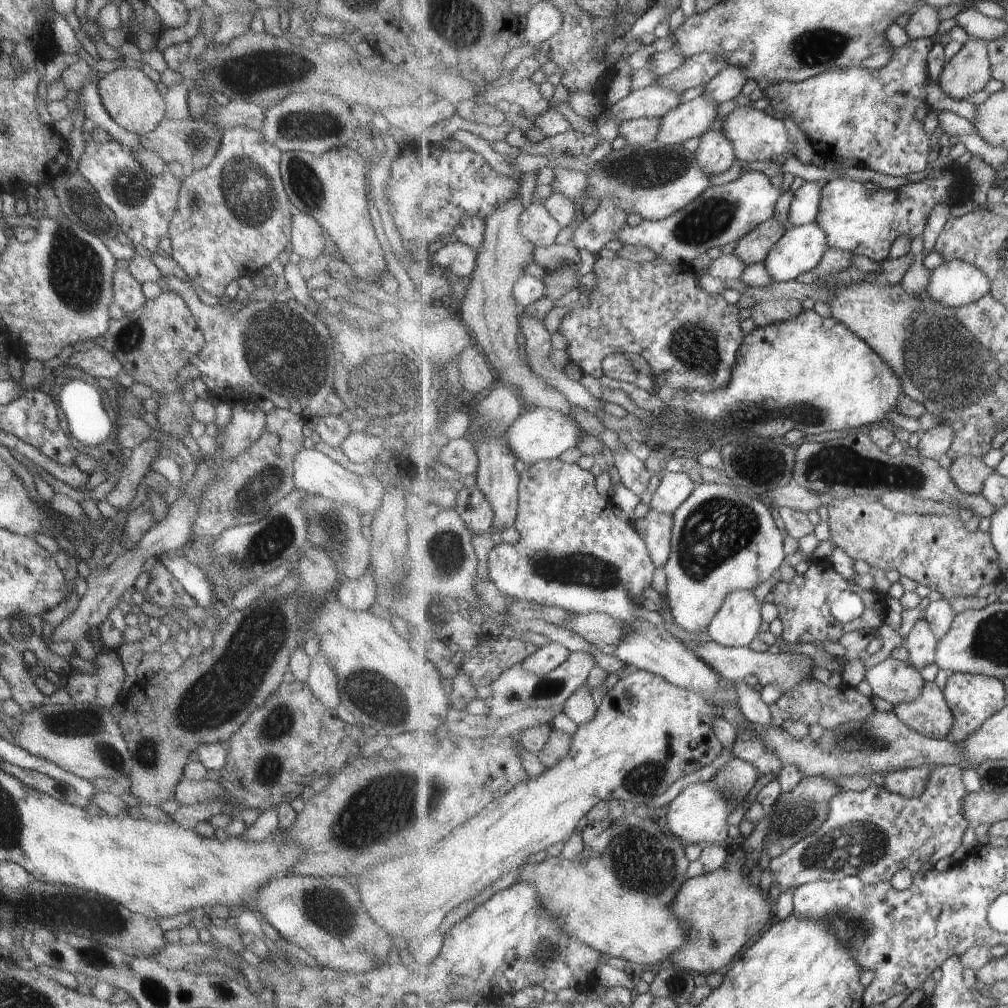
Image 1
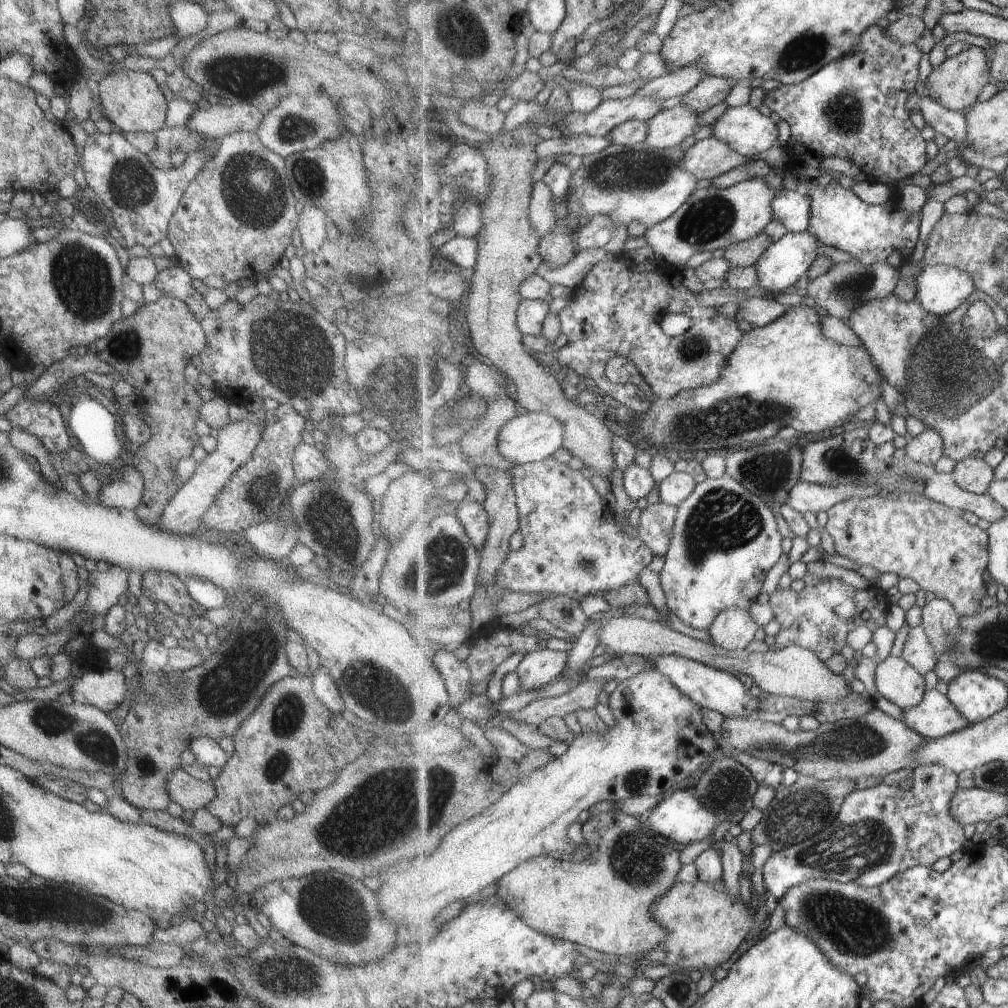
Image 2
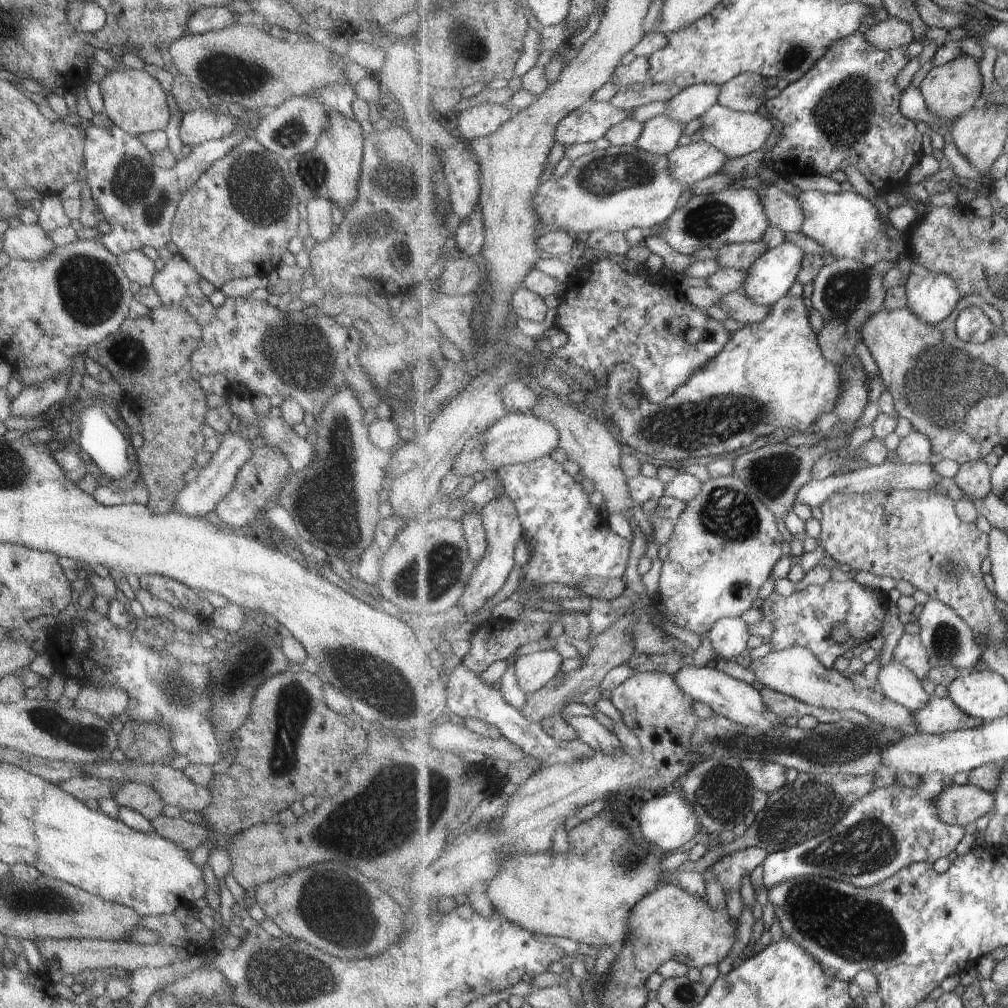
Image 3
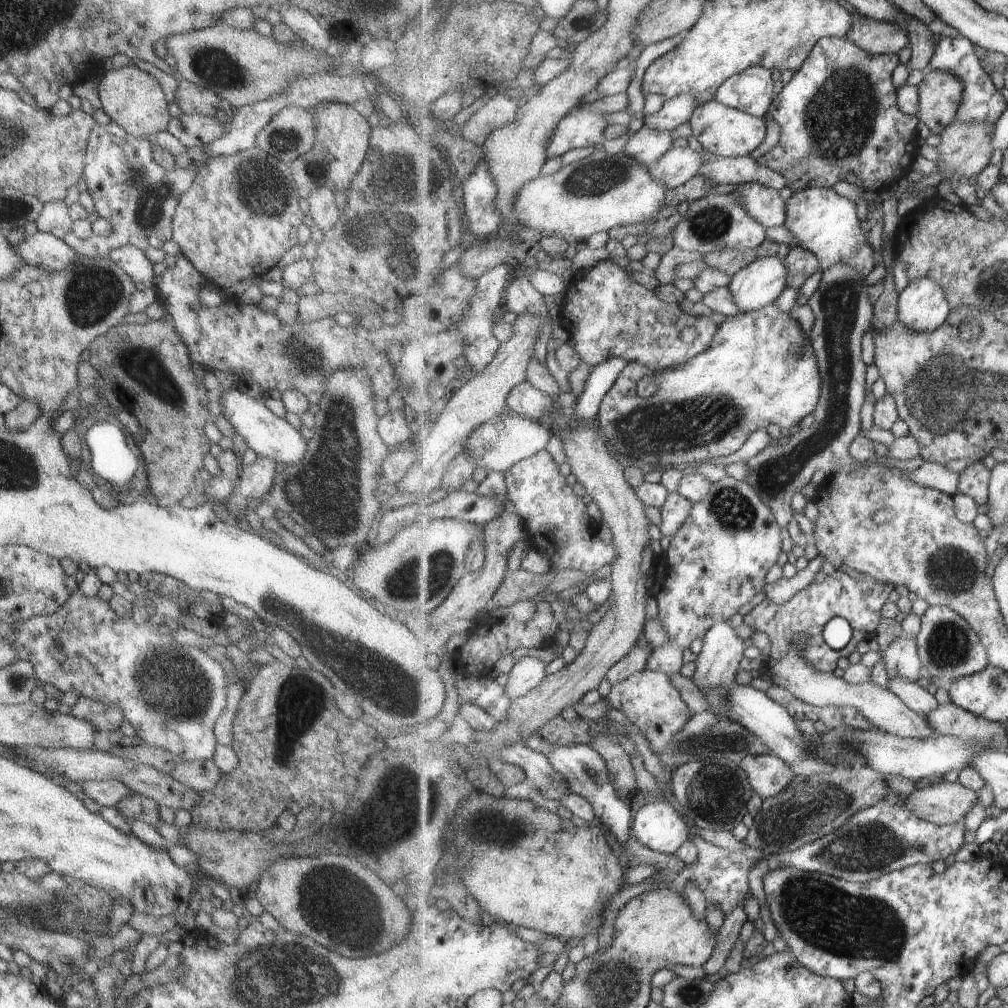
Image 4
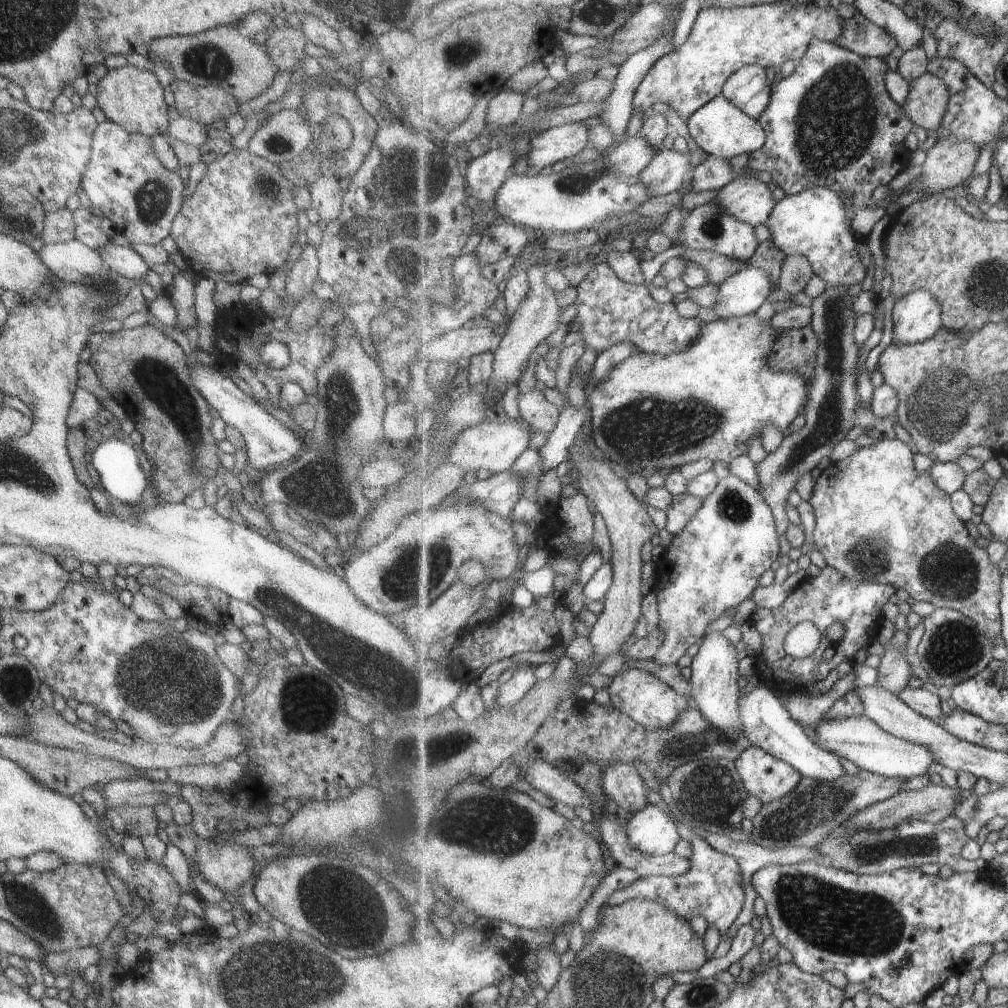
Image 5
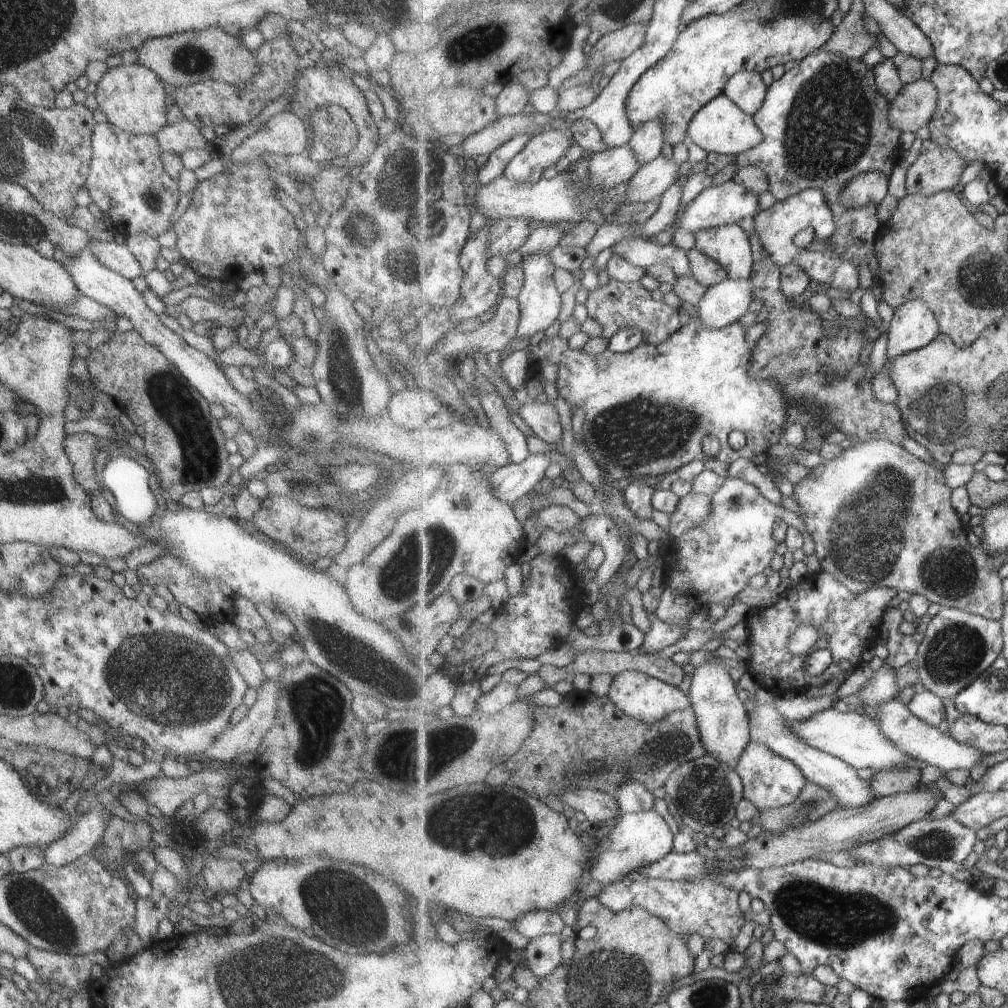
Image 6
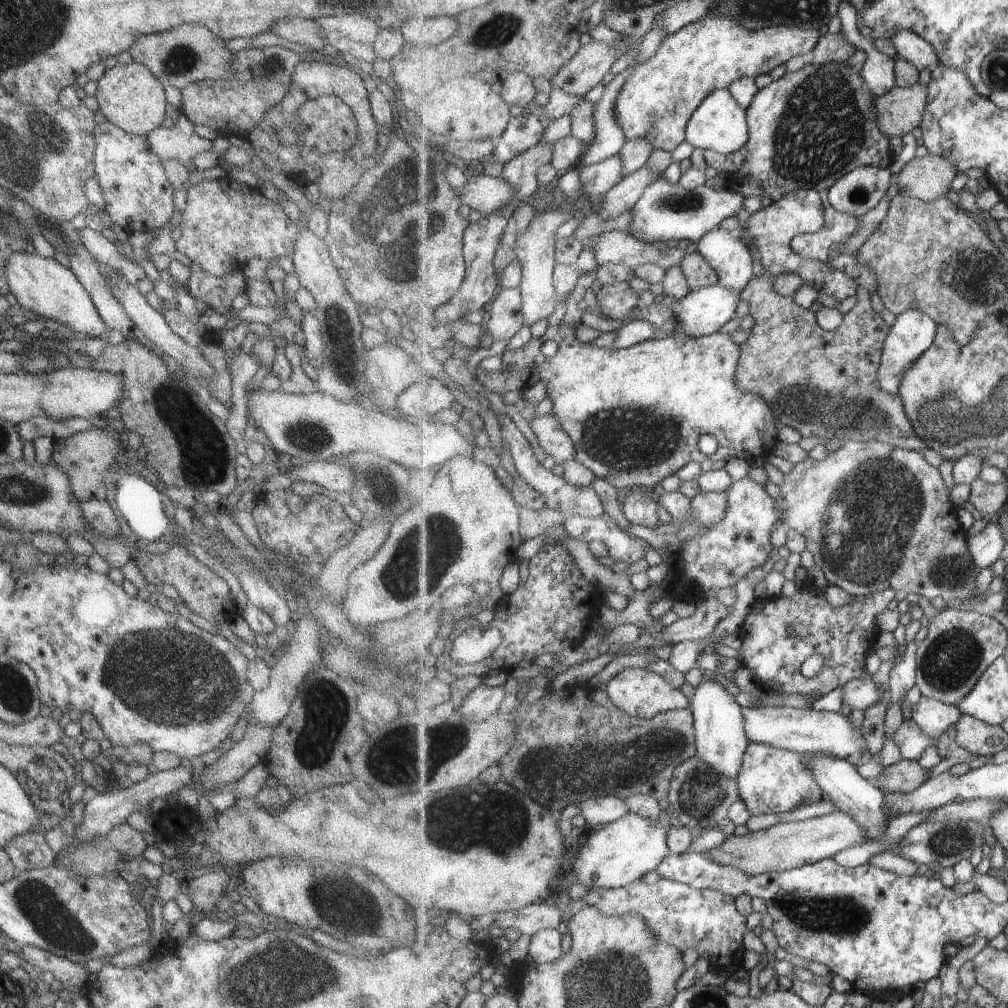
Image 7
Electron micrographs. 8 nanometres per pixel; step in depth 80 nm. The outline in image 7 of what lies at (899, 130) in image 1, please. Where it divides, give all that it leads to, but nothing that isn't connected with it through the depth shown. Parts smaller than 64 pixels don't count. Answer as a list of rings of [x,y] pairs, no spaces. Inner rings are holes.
[[[832,61],[831,63],[821,65],[814,65],[812,62],[807,63],[801,70],[796,71],[794,73],[785,73],[780,79],[769,83],[765,88],[762,88],[758,92],[758,96],[753,99],[751,106],[747,109],[748,123],[750,126],[750,139],[747,141],[747,144],[743,149],[734,152],[733,154],[724,155],[723,153],[718,153],[717,151],[712,151],[711,149],[707,149],[704,151],[703,157],[705,158],[703,164],[707,164],[708,166],[712,166],[716,168],[722,176],[729,176],[729,180],[731,182],[735,182],[735,180],[741,180],[744,177],[754,177],[758,183],[760,184],[762,191],[765,196],[769,196],[773,202],[777,202],[781,200],[783,197],[791,194],[793,191],[801,190],[801,189],[815,189],[819,191],[819,194],[822,194],[822,204],[825,206],[825,214],[824,214],[824,225],[816,232],[816,233],[806,233],[797,235],[791,243],[792,249],[795,254],[802,256],[806,259],[813,259],[814,261],[821,261],[822,263],[828,264],[830,267],[837,269],[838,271],[843,271],[847,273],[850,277],[854,277],[855,282],[858,282],[858,286],[863,286],[863,288],[867,288],[867,284],[865,282],[861,282],[859,278],[857,278],[855,268],[851,265],[847,266],[847,260],[833,260],[831,259],[841,253],[840,244],[847,242],[852,237],[852,234],[858,229],[859,219],[851,216],[850,214],[843,214],[838,210],[833,208],[831,202],[829,202],[829,189],[838,181],[841,180],[841,177],[844,177],[846,174],[849,174],[853,169],[862,167],[862,166],[878,166],[884,169],[887,168],[896,168],[895,167],[895,154],[891,151],[891,140],[890,137],[884,135],[882,131],[878,129],[878,114],[876,109],[876,100],[877,96],[869,90],[867,83],[863,80],[862,75],[859,72],[859,67],[850,67],[844,63],[838,63]]]

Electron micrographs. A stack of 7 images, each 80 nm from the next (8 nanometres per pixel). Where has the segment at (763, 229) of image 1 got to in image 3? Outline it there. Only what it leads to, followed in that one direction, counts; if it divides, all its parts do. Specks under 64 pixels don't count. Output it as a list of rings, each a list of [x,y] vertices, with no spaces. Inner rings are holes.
[[[763,240],[756,243],[733,243],[716,250],[715,260],[720,267],[746,271],[760,256],[768,251]]]

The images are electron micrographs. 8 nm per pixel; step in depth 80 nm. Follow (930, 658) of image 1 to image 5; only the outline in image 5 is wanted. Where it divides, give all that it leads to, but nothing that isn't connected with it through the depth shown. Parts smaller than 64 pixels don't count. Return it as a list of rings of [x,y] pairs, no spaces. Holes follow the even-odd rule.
[[[885,647],[878,668],[878,677],[875,685],[884,688],[899,696],[906,688],[907,682],[913,676],[913,668],[907,660],[906,653],[900,653],[890,647]]]

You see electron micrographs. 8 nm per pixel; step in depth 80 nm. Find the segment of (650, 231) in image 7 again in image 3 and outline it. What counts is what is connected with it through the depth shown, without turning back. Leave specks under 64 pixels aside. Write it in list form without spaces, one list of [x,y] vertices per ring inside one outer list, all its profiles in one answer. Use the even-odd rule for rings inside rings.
[[[777,185],[766,186],[758,193],[771,225],[782,231],[800,232],[805,215],[797,197],[788,196]]]

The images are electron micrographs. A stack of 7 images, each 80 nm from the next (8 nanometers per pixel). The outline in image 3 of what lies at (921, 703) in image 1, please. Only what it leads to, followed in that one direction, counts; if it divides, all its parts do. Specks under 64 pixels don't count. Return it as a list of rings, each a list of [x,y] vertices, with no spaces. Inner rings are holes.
[[[931,694],[929,704],[914,714],[921,733],[938,735],[949,731],[976,729],[983,726],[982,718],[967,714],[948,697],[938,698]]]

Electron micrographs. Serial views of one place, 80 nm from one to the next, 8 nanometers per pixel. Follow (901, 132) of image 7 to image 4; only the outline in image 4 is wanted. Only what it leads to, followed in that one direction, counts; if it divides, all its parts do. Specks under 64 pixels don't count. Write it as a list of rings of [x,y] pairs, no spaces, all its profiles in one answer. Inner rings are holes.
[[[927,70],[918,85],[920,107],[916,119],[929,133],[940,135],[956,120],[966,83],[950,71]]]

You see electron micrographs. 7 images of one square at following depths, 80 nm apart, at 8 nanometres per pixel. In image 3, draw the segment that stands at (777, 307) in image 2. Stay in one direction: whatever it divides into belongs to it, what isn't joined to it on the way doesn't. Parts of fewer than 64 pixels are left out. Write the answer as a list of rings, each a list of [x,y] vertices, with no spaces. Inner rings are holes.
[[[739,291],[722,295],[715,304],[725,310],[730,318],[745,324],[761,322],[772,309],[772,306],[753,302]]]

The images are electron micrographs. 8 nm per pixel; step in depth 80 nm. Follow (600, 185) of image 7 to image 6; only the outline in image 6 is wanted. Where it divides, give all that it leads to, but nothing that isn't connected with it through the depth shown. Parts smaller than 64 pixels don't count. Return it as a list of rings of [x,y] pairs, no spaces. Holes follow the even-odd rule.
[[[628,144],[592,154],[588,164],[588,176],[592,183],[604,185],[605,189],[627,183],[643,166],[639,155]]]

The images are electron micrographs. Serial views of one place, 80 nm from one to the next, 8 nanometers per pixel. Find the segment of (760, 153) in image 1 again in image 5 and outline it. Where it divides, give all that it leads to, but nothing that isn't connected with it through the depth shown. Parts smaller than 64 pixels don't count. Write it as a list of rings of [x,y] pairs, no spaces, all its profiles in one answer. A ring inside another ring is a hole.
[[[725,95],[715,97],[687,120],[689,136],[707,154],[724,160],[739,154],[750,155],[766,144],[767,133],[758,119],[735,106]]]

